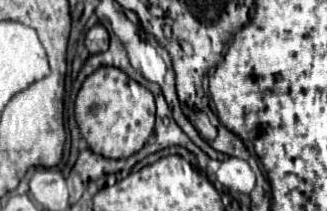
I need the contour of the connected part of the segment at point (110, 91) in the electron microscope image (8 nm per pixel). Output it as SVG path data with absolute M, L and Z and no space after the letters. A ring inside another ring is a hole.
M103 66L83 82L75 100L75 120L91 152L105 158L129 158L143 148L153 132L155 100L147 88L133 82L119 68Z

